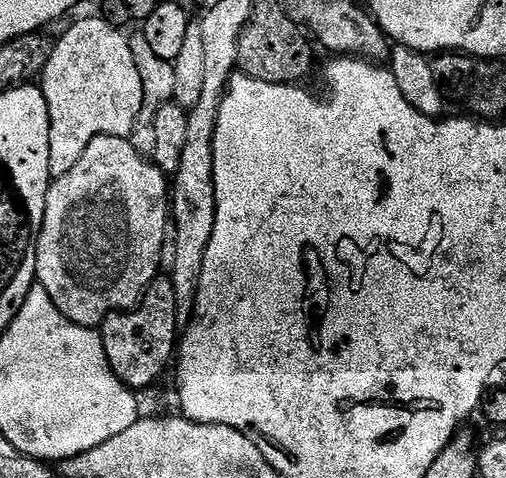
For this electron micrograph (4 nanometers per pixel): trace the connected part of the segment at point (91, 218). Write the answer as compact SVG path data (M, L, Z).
M95 137L72 170L48 186L44 222L36 244L36 280L70 323L96 329L112 313L122 313L140 304L144 292L161 272L160 256L165 256L169 237L169 178L143 157L129 138Z

